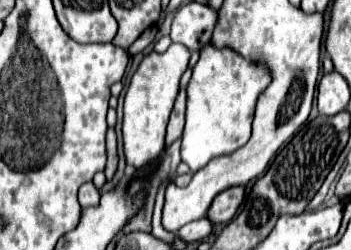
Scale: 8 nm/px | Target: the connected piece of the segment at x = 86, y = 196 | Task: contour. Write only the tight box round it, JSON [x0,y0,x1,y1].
[78,183,100,209]

